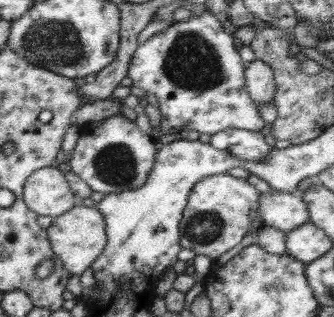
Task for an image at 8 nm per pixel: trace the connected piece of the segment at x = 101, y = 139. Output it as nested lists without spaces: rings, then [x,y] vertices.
[[[119,113],[79,128],[80,137],[68,163],[93,191],[109,195],[140,188],[146,182],[158,149],[155,139],[142,132],[135,122]]]

